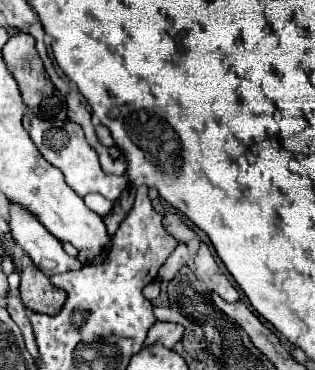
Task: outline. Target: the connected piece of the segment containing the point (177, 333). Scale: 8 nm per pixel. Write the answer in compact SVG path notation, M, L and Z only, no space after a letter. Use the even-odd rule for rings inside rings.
M156 321L150 331L148 331L148 337L146 337L146 345L152 345L152 343L160 343L168 349L172 349L184 335L184 327L178 325L178 323L164 323L164 321Z

